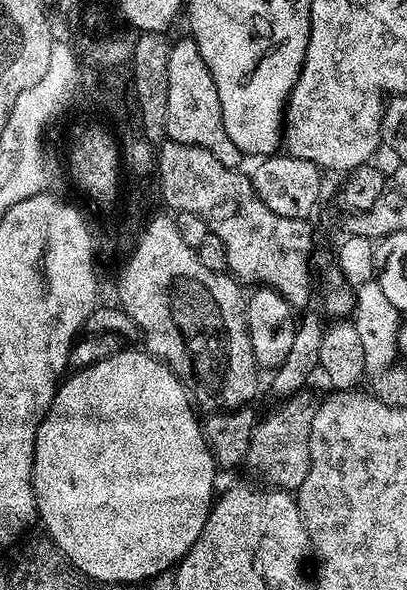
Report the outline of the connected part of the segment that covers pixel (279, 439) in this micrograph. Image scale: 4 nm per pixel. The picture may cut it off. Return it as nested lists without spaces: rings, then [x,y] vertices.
[[[303,389],[291,395],[289,399],[283,399],[277,405],[278,408],[267,417],[266,420],[259,422],[252,433],[250,451],[246,454],[245,466],[251,467],[259,475],[263,484],[275,489],[281,489],[291,493],[297,492],[300,485],[304,485],[304,477],[308,477],[310,468],[310,426],[312,417],[315,416],[317,398],[309,395],[309,390]]]

